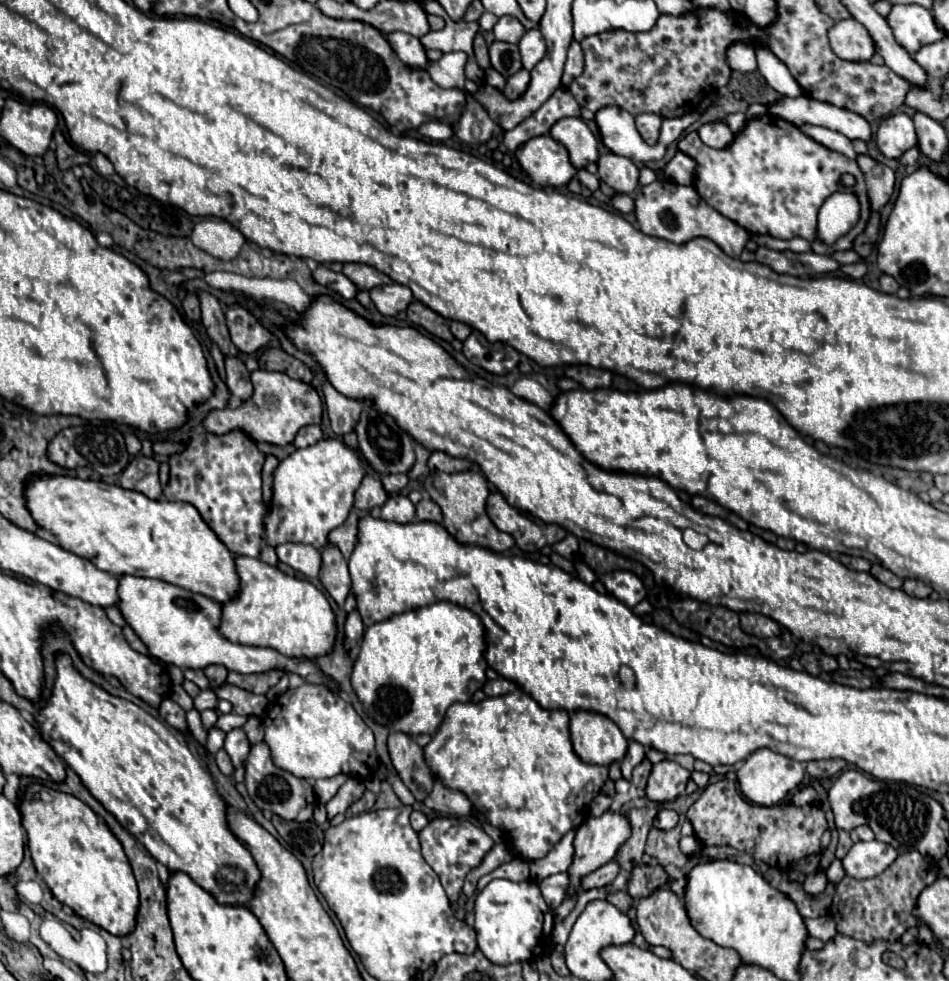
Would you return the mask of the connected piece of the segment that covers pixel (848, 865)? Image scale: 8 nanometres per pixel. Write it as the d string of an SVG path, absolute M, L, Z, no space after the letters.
M858 841L850 847L846 857L842 859L842 867L848 877L854 879L870 879L880 875L894 859L898 857L892 845L882 841Z

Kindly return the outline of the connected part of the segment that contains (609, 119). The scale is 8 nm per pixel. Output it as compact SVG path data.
M612 105L612 107L598 109L594 121L598 125L604 145L616 155L628 157L634 163L646 163L646 161L662 159L666 153L668 141L662 139L654 147L646 145L646 141L636 131L634 117L620 107Z

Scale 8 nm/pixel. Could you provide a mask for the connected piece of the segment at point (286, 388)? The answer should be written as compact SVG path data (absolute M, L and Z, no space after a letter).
M260 369L252 373L252 385L254 385L254 395L250 399L250 405L240 405L233 409L230 407L212 409L204 419L206 431L222 435L222 433L240 429L248 433L254 441L288 445L294 441L300 427L322 423L322 399L312 385L304 381L296 381L286 373L260 371Z

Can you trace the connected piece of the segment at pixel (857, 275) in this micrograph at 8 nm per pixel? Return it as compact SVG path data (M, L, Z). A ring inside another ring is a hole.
M858 262L850 265L843 265L842 272L852 279L862 279L867 273L867 265L865 262Z

